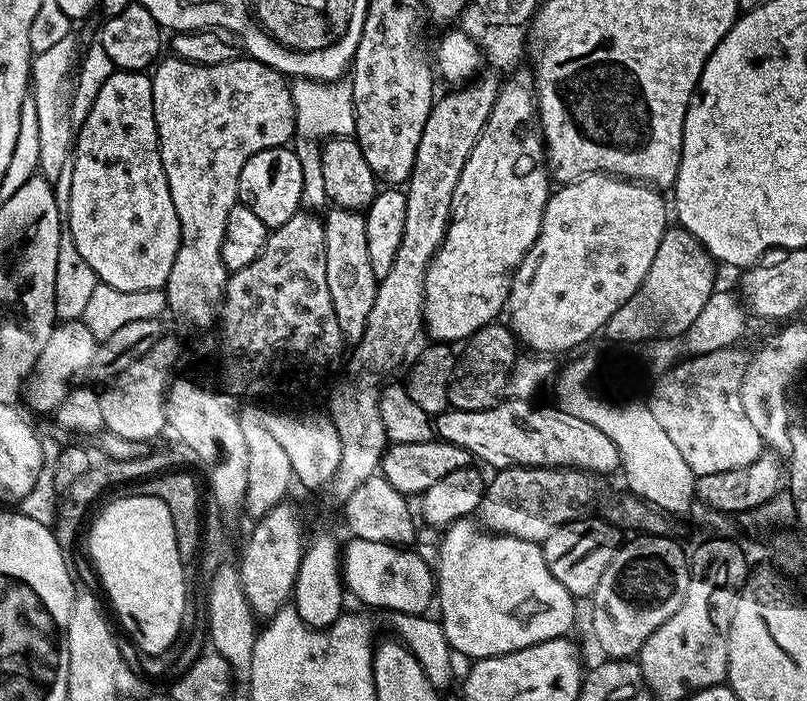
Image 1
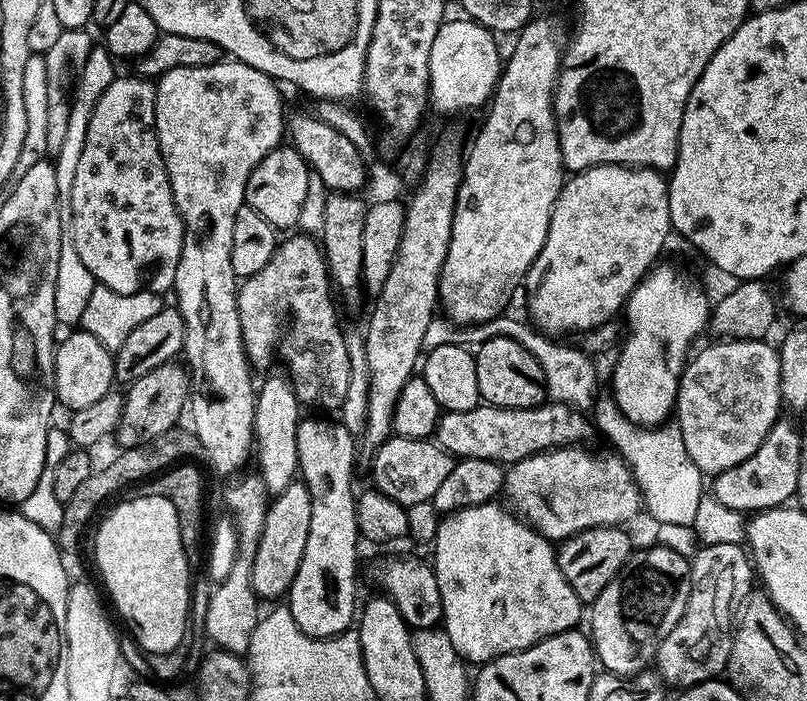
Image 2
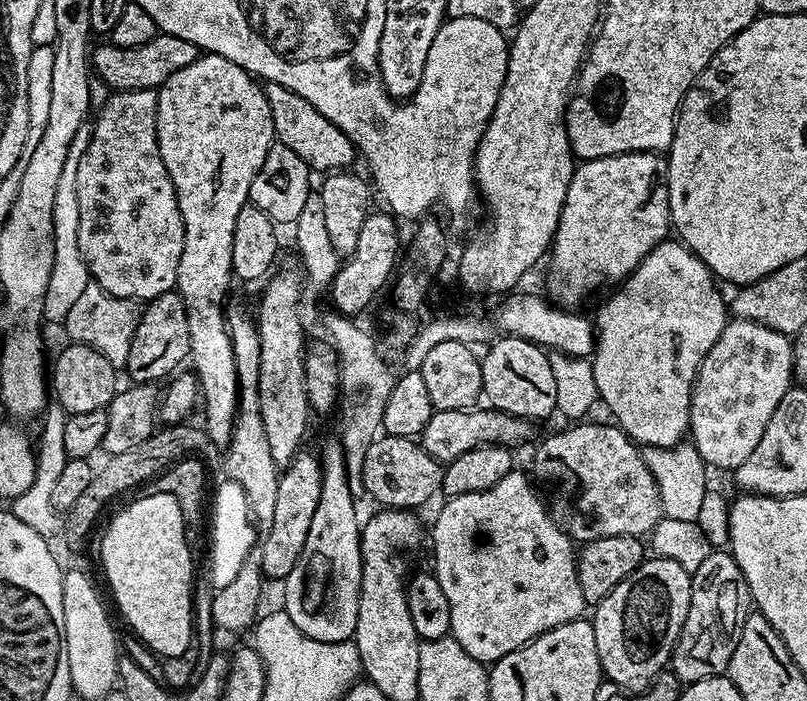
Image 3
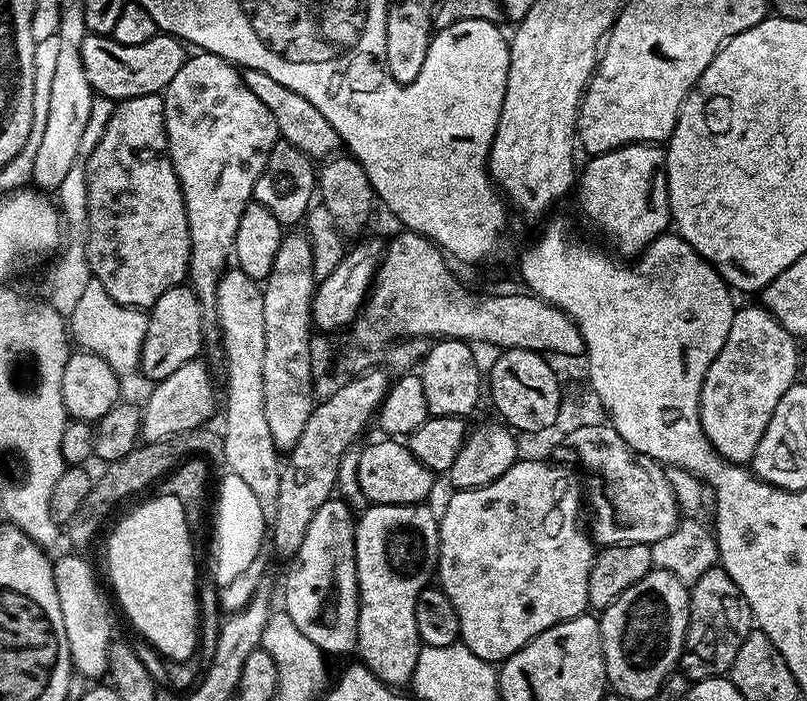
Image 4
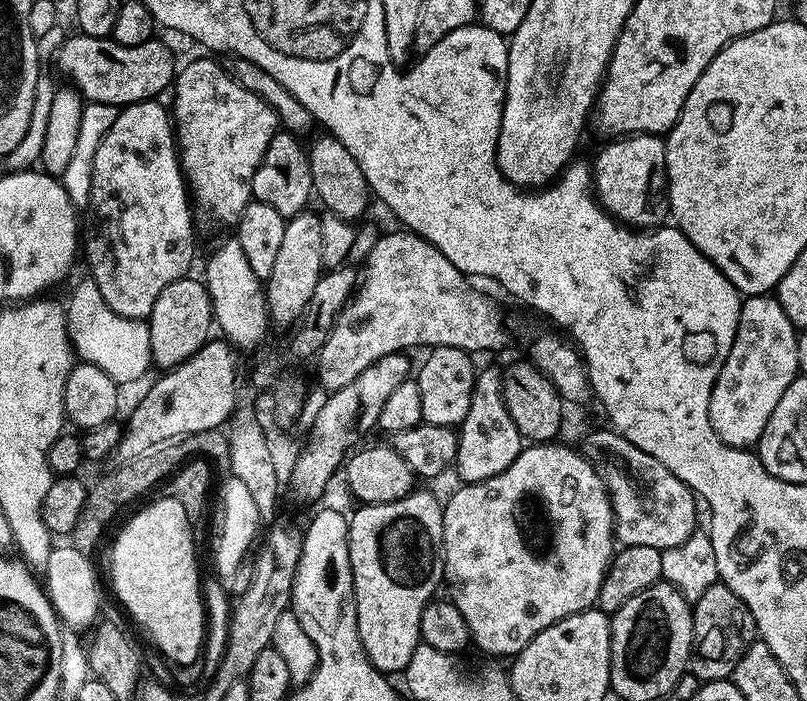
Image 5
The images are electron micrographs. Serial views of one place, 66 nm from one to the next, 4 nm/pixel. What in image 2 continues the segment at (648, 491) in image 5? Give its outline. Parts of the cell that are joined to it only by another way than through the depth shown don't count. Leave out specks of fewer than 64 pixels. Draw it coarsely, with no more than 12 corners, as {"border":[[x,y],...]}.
{"border":[[549,448],[503,493],[553,542],[627,525],[642,495],[619,454]]}

